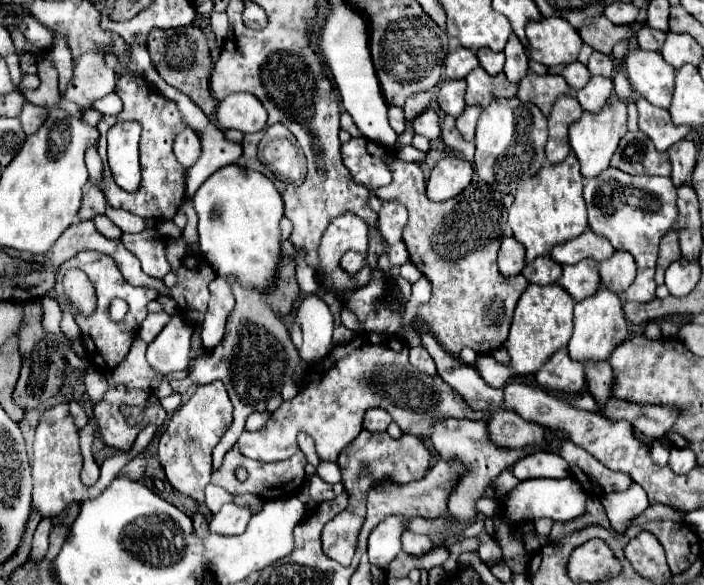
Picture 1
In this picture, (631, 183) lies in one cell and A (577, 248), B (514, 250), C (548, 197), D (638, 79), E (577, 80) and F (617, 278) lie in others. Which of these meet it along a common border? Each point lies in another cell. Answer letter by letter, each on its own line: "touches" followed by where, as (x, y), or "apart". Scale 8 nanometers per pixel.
A: touches (602, 236)
B: apart
C: touches (585, 203)
D: apart
E: apart
F: touches (635, 266)

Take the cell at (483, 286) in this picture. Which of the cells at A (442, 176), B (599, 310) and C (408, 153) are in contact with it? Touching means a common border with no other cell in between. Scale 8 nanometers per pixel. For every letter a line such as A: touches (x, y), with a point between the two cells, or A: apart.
A: touches (443, 200)
B: apart
C: touches (407, 161)

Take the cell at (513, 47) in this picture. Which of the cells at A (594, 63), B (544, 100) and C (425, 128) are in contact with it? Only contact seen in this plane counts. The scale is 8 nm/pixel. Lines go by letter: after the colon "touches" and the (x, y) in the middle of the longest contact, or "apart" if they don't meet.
A: apart
B: touches (523, 76)
C: apart

